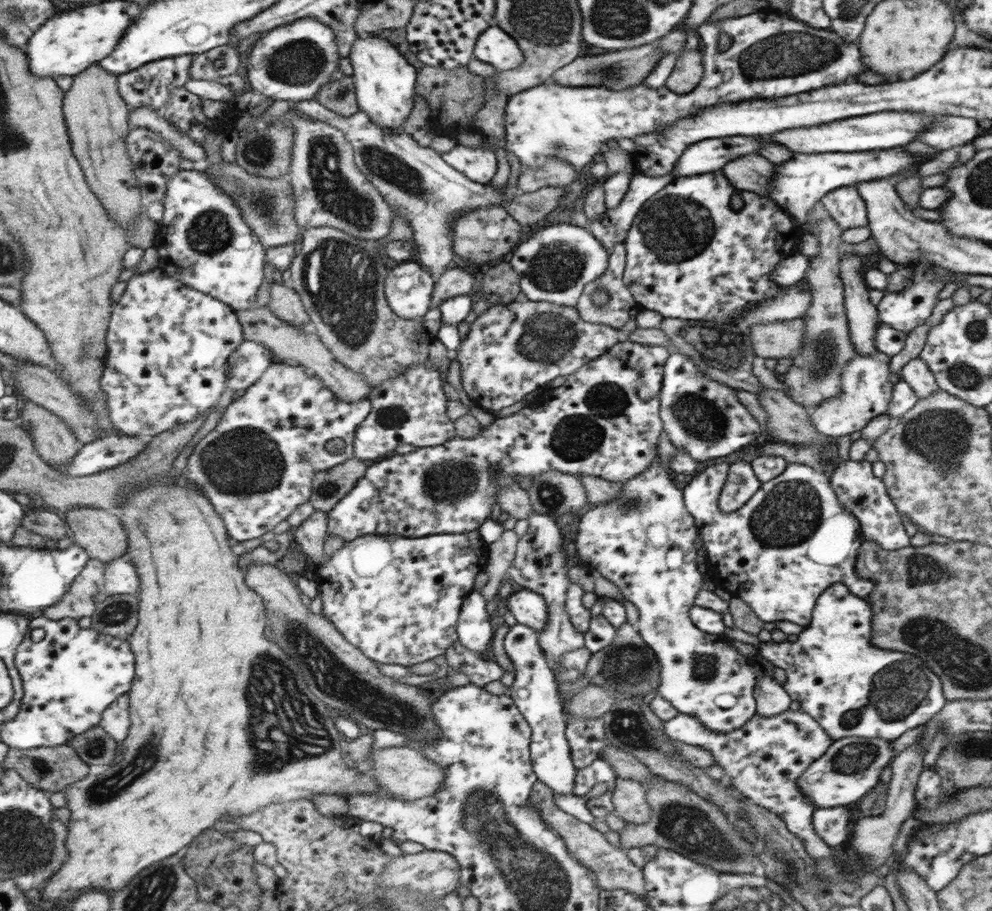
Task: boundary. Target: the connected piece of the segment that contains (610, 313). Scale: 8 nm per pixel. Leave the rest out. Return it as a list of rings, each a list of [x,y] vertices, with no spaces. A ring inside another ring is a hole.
[[[619,243],[609,250],[607,270],[595,282],[584,288],[579,302],[575,304],[574,307],[579,311],[581,319],[621,330],[629,319],[634,319],[635,315],[642,310],[621,282],[624,268],[625,249],[624,244]],[[595,290],[607,292],[609,300],[605,305],[593,306],[591,293]]]

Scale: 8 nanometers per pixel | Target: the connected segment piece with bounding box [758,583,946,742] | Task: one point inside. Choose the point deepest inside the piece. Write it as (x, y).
(853, 689)

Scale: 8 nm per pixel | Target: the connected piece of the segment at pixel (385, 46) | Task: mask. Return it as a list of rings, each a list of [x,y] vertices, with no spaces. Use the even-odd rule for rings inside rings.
[[[375,34],[362,35],[350,50],[356,95],[360,111],[386,131],[404,130],[405,119],[413,106],[416,72],[388,40]]]

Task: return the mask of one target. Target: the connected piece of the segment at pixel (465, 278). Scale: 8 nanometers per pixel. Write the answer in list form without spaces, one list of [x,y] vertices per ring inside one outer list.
[[[453,267],[443,271],[438,277],[433,291],[433,307],[439,307],[441,301],[460,295],[467,295],[473,286],[473,274]]]

